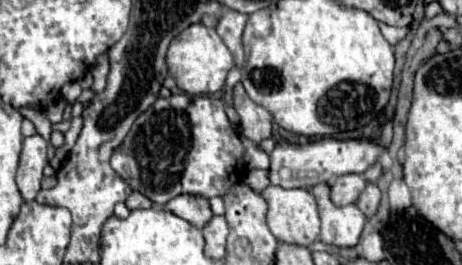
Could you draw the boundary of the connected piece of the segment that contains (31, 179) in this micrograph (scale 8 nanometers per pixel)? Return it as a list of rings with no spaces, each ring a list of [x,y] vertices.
[[[39,134],[27,136],[23,140],[21,162],[17,170],[17,186],[25,200],[35,200],[45,166],[47,166],[47,140]]]

